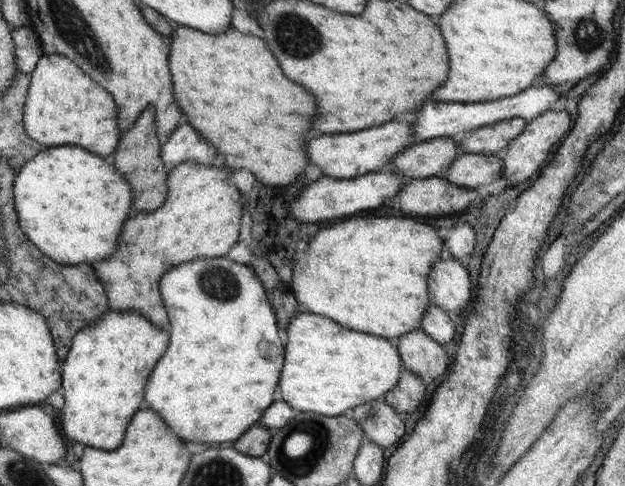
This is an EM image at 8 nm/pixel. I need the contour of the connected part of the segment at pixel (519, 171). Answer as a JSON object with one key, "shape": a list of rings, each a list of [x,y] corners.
{"shape":[[[566,110],[562,111],[545,111],[536,119],[528,121],[524,131],[516,139],[510,142],[510,145],[501,152],[503,159],[502,178],[507,179],[510,184],[508,187],[518,185],[522,181],[529,179],[544,165],[546,157],[554,151],[554,147],[566,137],[570,131],[570,115]]]}

